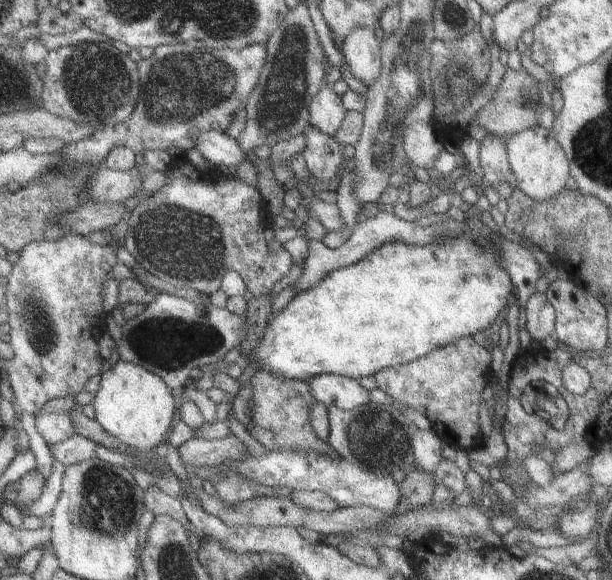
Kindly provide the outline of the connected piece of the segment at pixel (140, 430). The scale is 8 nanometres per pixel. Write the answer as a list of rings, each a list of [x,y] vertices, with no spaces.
[[[118,360],[114,367],[102,373],[99,389],[95,392],[91,404],[96,412],[95,420],[108,435],[116,437],[117,441],[124,443],[126,447],[139,451],[154,451],[157,445],[166,440],[174,423],[174,413],[176,413],[176,399],[170,387],[158,375],[144,369],[144,366],[134,365],[124,360]]]

